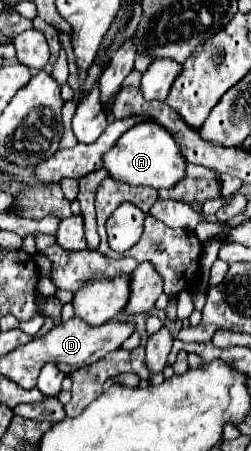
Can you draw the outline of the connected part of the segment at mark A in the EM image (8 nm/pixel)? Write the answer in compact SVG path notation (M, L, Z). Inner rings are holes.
M145 121L139 123L137 127L131 127L117 139L117 143L105 153L103 159L103 169L109 173L111 179L119 183L129 183L129 185L143 185L143 187L153 187L153 189L169 189L173 183L179 183L185 175L185 159L169 131L165 131L161 125Z

